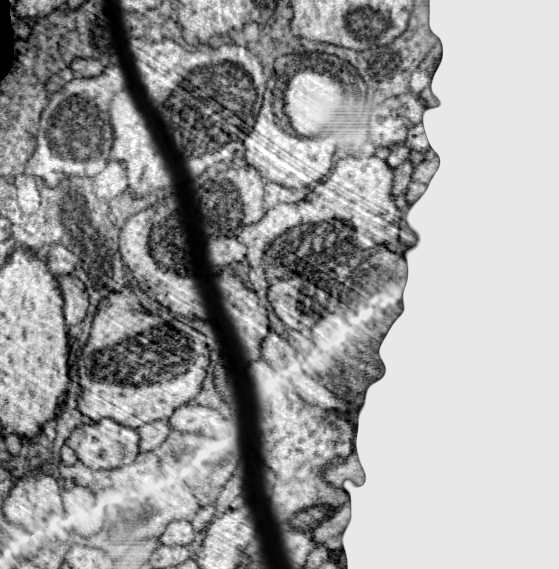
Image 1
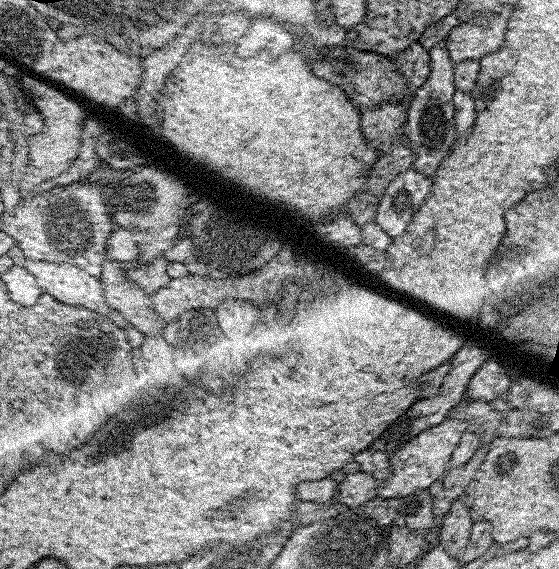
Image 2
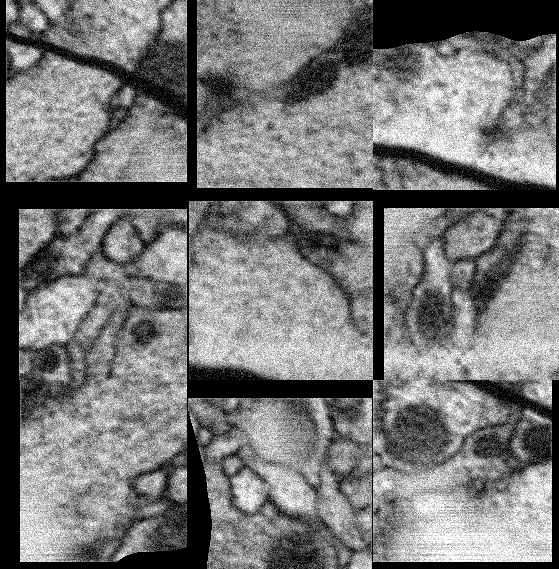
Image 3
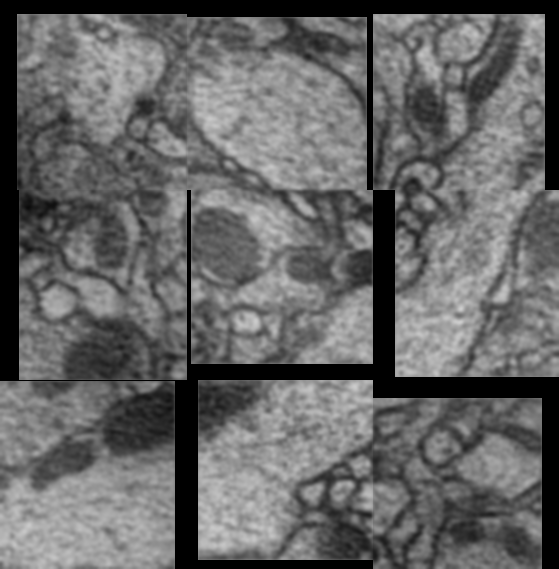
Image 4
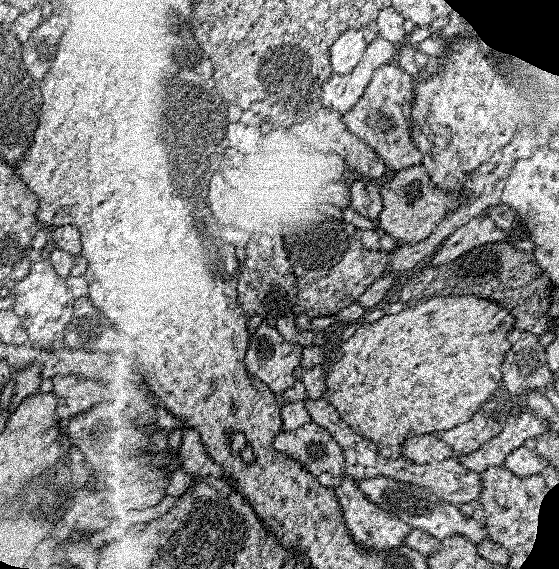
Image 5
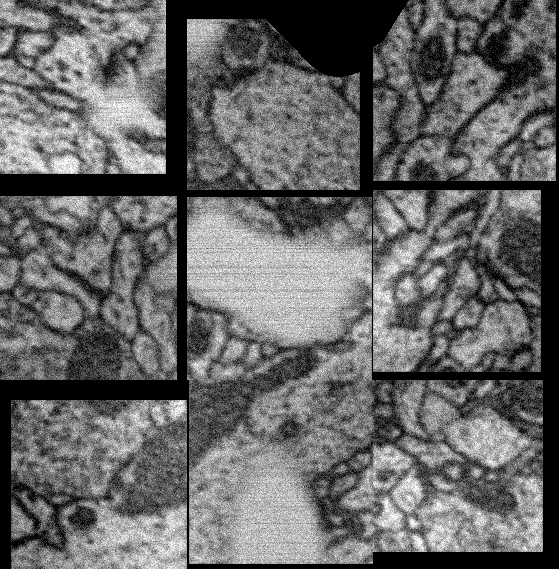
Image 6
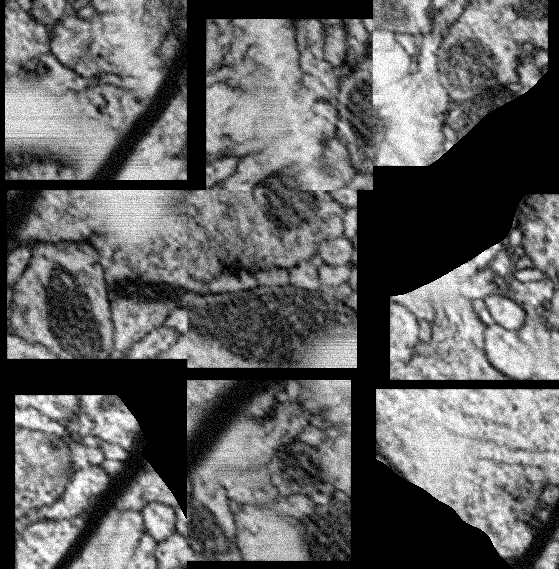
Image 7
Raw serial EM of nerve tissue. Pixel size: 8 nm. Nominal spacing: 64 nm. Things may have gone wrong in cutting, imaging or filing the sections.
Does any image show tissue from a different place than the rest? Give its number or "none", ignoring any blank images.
1

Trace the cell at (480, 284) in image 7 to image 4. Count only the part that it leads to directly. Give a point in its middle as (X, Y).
(36, 261)

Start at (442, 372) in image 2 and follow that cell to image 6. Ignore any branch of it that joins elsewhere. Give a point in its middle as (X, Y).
(385, 391)

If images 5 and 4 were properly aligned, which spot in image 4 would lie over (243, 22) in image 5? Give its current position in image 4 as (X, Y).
(21, 419)

